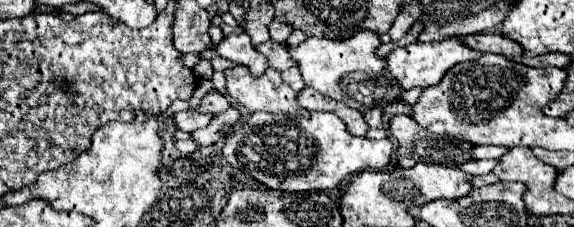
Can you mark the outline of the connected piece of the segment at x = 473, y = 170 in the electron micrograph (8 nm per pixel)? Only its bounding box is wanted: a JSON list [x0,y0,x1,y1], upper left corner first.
[459,161,499,175]

